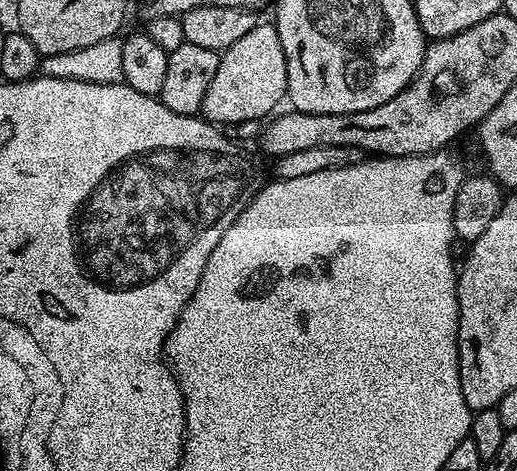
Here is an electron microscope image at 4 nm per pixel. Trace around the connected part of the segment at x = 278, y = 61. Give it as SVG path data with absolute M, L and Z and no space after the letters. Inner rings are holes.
M257 23L233 47L223 50L217 75L213 75L209 91L205 91L201 113L216 127L243 125L246 121L270 118L280 108L278 105L284 104L286 96L287 64L285 51L281 51L281 35L277 35L274 24Z

